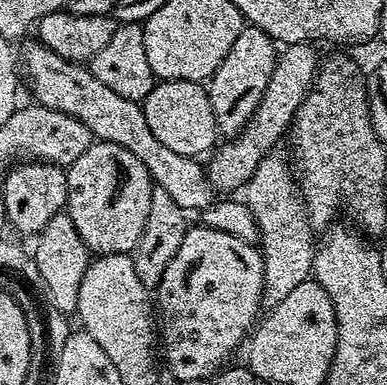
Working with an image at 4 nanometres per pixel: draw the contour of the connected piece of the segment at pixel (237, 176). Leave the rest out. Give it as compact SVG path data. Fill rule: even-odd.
M311 42L283 47L282 53L276 59L272 78L266 84L266 92L252 119L231 140L221 141L215 153L207 159L209 162L206 162L206 171L212 182L213 190L217 192L223 192L223 190L228 190L224 192L243 191L250 176L254 176L258 164L262 164L262 160L267 154L273 153L275 146L272 145L283 134L285 137L286 131L292 125L292 117L298 112L302 100L312 89L312 81L316 79L318 69L316 49L317 47Z

